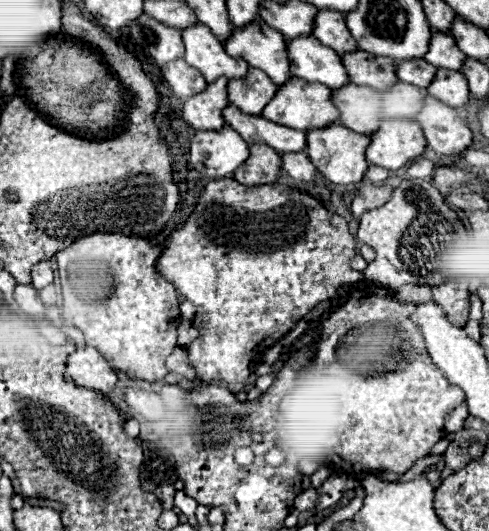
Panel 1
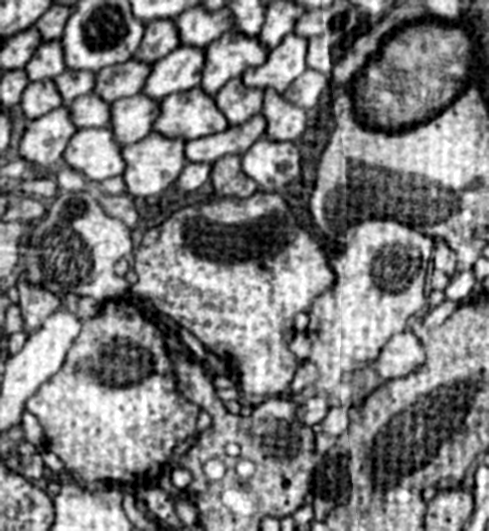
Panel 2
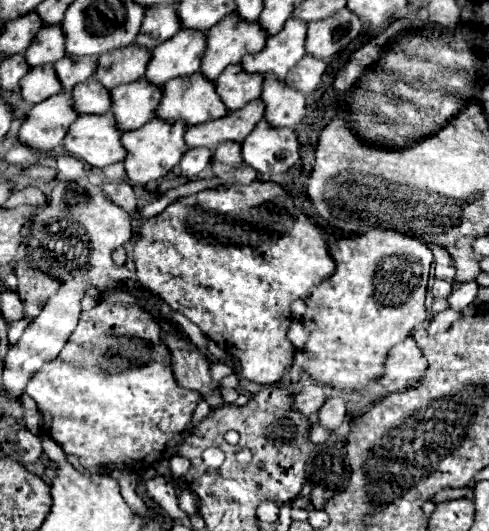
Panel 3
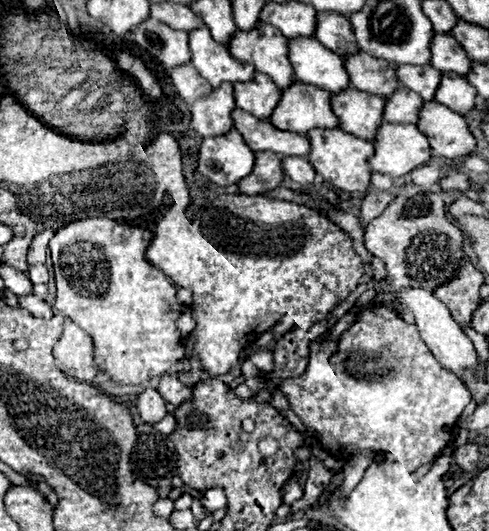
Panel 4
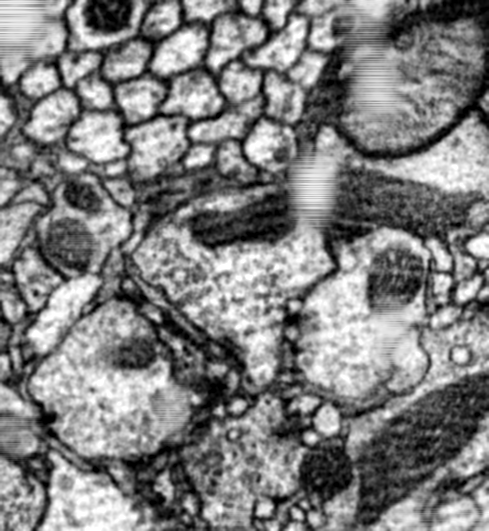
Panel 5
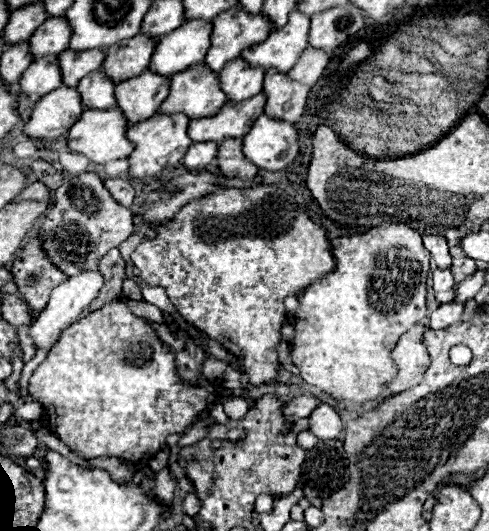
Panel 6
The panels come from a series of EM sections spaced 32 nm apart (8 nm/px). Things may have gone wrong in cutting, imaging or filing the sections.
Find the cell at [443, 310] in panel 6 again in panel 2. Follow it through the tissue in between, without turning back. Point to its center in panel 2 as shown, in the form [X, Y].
[445, 310]

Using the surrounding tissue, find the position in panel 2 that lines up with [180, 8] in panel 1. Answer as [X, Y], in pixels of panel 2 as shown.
[309, 20]

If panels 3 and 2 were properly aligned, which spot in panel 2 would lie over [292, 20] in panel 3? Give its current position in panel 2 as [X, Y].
[293, 32]

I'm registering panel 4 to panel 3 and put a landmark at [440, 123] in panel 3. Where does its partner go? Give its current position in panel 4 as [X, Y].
[40, 112]

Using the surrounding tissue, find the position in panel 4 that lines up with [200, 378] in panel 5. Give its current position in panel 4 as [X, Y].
[280, 367]

